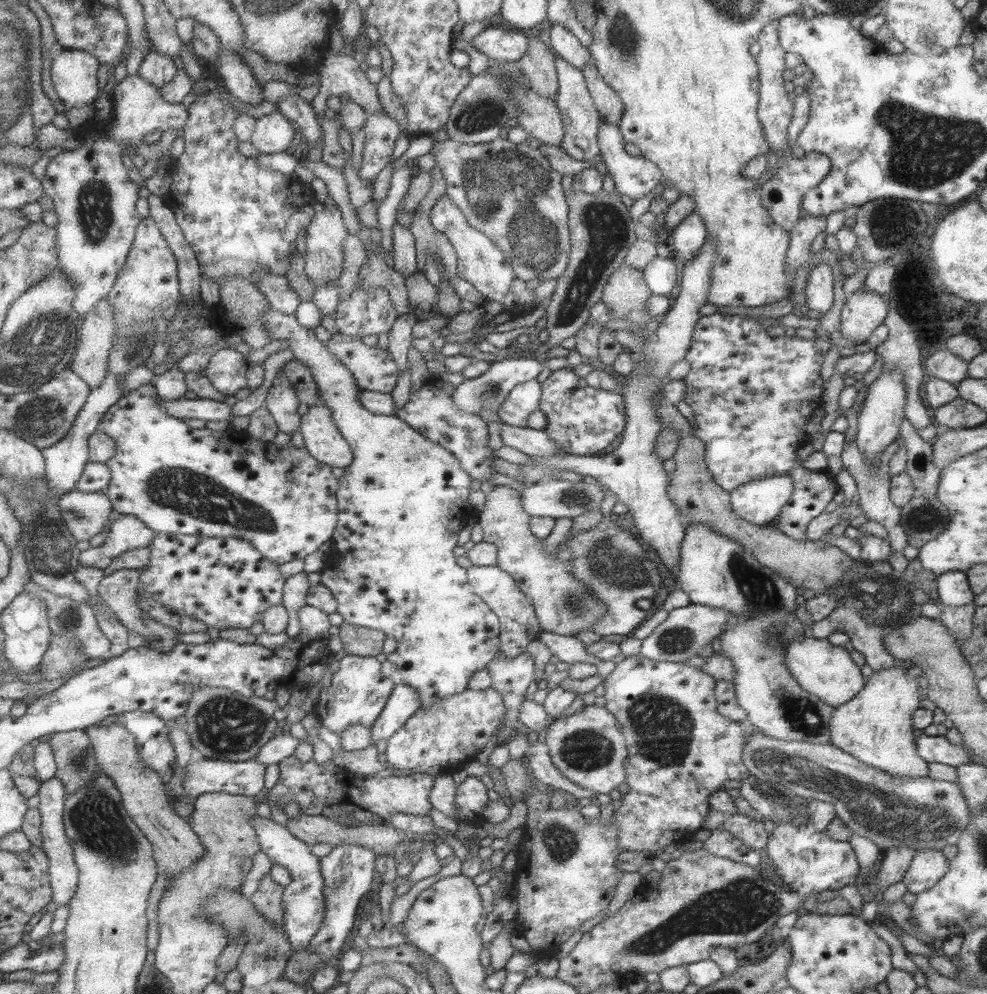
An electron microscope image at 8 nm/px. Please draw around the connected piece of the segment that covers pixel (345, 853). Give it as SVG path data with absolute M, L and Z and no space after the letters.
M344 842L334 847L331 852L321 858L321 872L325 879L326 913L323 924L310 942L310 952L315 952L321 962L329 962L337 958L343 952L343 946L347 938L351 936L359 906L363 896L371 890L371 884L375 880L377 856L370 848Z

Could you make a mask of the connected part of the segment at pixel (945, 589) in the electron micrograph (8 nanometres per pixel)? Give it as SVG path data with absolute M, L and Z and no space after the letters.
M944 572L936 578L936 593L940 607L961 607L971 603L971 592L964 572Z

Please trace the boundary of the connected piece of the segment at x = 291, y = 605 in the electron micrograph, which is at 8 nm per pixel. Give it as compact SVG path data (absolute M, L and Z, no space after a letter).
M305 572L288 577L287 579L284 588L284 603L290 612L290 623L286 630L290 637L297 636L301 632L300 608L307 604L307 595L311 587L311 582L309 582Z

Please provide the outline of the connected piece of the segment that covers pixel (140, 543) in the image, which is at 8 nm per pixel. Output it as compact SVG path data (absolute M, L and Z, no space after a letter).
M123 514L108 526L107 542L80 554L80 562L87 566L107 568L116 556L129 550L146 548L153 543L155 531L136 516Z

